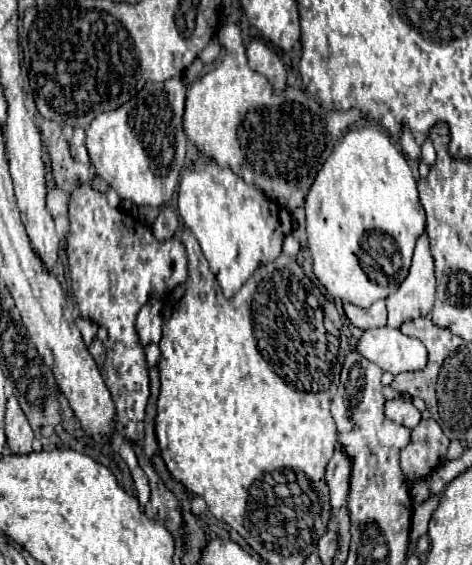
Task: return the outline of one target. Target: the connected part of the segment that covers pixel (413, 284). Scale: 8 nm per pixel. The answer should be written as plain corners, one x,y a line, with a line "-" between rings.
422,234
416,242
412,266
406,280
392,296
386,298
388,326
400,328
408,320
426,316
434,306
434,292
434,260
428,248
428,236

